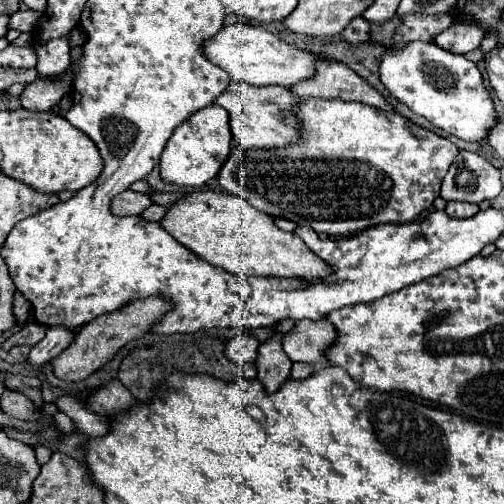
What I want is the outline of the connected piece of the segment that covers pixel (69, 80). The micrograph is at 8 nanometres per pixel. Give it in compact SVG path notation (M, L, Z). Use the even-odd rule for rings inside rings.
M73 71L65 75L65 81L59 79L51 83L47 79L37 79L25 87L21 95L21 105L27 109L37 109L37 111L53 111L61 95L65 95L71 85L73 85Z

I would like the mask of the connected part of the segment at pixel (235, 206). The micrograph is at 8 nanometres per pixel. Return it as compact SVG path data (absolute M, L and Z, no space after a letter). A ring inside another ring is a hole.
M185 191L185 197L179 201L167 205L167 213L159 221L159 225L175 237L181 245L185 245L189 251L205 259L207 263L221 267L229 273L237 275L275 275L275 277L307 277L307 279L321 279L329 273L329 267L319 261L317 255L295 235L277 229L273 217L267 213L255 209L247 201L243 201L237 195L231 193L221 193L221 191Z

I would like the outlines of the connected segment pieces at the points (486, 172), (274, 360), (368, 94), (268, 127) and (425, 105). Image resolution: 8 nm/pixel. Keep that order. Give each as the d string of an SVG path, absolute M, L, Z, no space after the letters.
M459 151L441 185L441 197L445 201L481 203L485 199L495 199L499 191L499 169L471 151Z
M273 335L259 347L259 357L255 361L257 379L265 393L275 393L291 377L291 361L281 347L283 335Z
M317 61L317 75L297 83L293 93L297 97L339 97L343 101L359 101L383 111L393 111L389 101L377 89L373 89L353 69L339 61Z
M233 81L213 105L219 105L229 111L229 125L233 137L245 147L283 147L287 143L293 143L299 139L297 123L291 113L291 107L297 101L293 99L293 93L281 85L269 85L269 87L253 87L243 81Z
M413 41L403 49L389 49L379 67L381 83L405 103L411 111L423 115L439 129L469 143L487 139L493 123L499 121L489 91L483 85L481 71L473 61L437 47L435 43Z

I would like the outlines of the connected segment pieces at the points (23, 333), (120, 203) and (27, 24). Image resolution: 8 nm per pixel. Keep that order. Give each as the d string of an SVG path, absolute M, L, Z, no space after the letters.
M27 323L25 327L21 327L21 331L17 335L13 335L13 343L15 345L37 345L43 337L45 337L45 327L39 323Z
M123 191L113 197L111 201L111 213L117 217L129 217L129 215L139 215L151 205L151 199L145 193L135 193L135 191Z
M17 11L9 17L9 29L17 29L17 31L31 31L37 23L41 15L35 11Z

